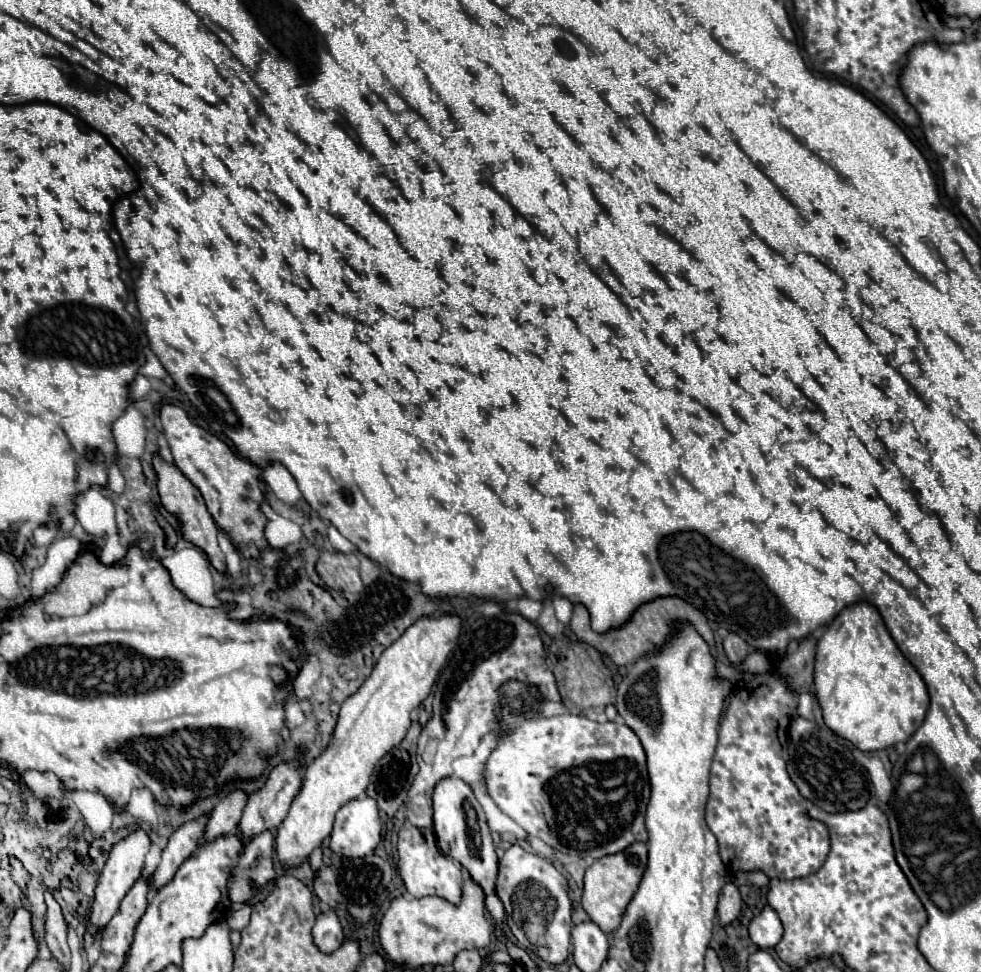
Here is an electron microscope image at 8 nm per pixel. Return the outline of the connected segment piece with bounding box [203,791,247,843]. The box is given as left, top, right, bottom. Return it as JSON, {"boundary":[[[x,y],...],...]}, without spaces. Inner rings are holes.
{"boundary":[[[243,791],[229,793],[209,815],[203,843],[209,843],[211,839],[217,839],[219,835],[239,835],[237,825],[239,825],[245,803],[247,803],[247,795]]]}

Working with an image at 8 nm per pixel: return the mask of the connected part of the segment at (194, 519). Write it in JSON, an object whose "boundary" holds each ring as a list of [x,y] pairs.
{"boundary":[[[153,453],[153,469],[155,469],[157,477],[159,477],[157,487],[159,487],[161,503],[163,503],[163,507],[165,507],[169,513],[175,513],[175,515],[179,517],[183,537],[185,537],[187,541],[191,541],[193,545],[201,547],[201,549],[207,553],[211,565],[213,565],[217,571],[225,571],[225,569],[227,569],[227,567],[225,567],[225,555],[221,553],[221,549],[219,549],[219,545],[217,545],[217,525],[215,525],[213,517],[211,517],[211,513],[207,511],[207,505],[205,505],[205,501],[203,501],[199,489],[177,469],[175,463],[167,463],[167,461],[161,457],[161,453]]]}

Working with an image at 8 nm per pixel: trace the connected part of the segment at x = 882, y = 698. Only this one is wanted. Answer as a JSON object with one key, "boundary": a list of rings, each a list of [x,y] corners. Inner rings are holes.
{"boundary":[[[867,601],[845,607],[819,639],[815,693],[827,727],[861,751],[877,751],[907,741],[923,723],[929,707],[921,675],[891,639],[877,607]]]}

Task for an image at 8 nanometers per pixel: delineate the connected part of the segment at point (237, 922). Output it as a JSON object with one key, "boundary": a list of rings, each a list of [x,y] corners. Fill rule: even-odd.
{"boundary":[[[243,905],[243,909],[227,915],[227,925],[231,931],[241,931],[249,923],[249,917],[251,917],[251,905]]]}

